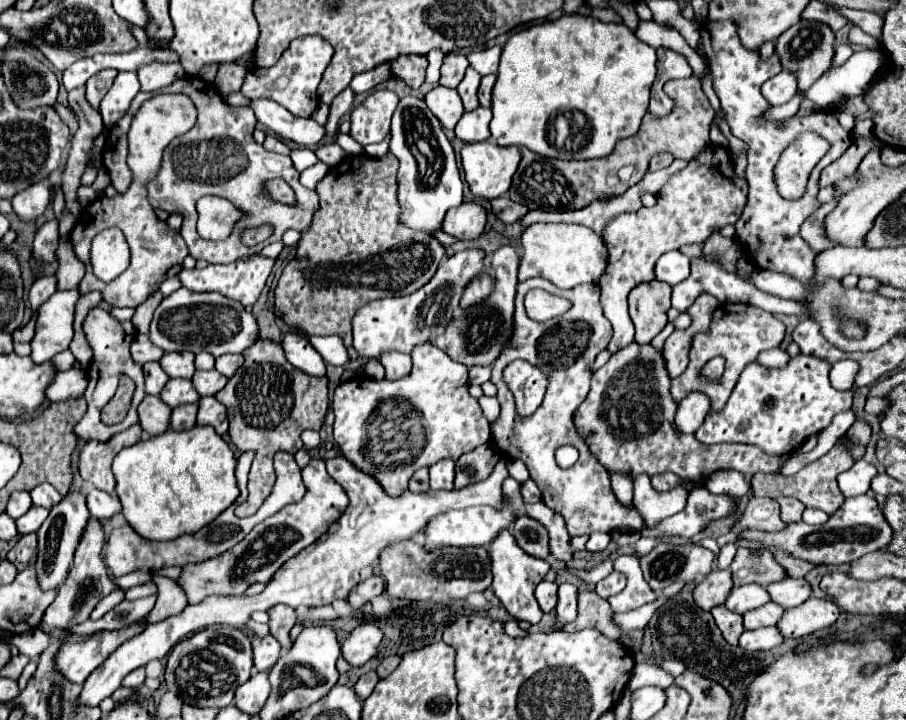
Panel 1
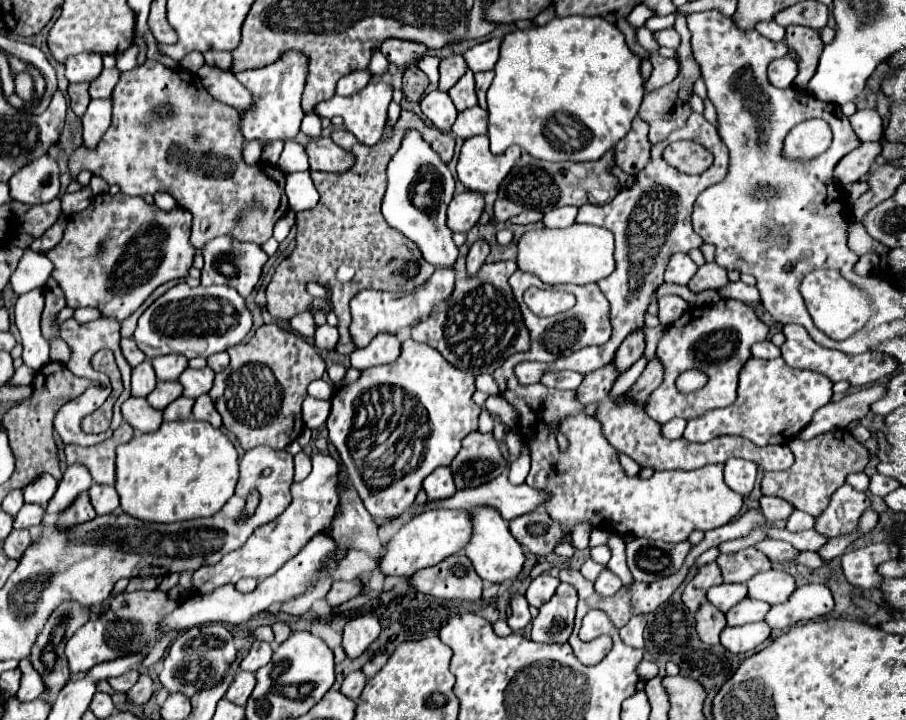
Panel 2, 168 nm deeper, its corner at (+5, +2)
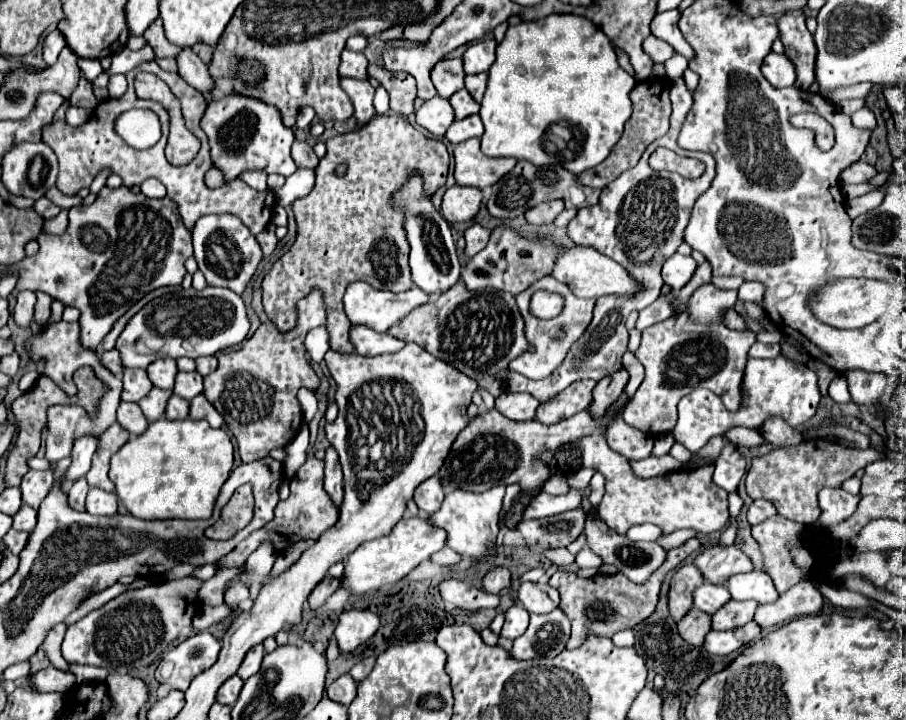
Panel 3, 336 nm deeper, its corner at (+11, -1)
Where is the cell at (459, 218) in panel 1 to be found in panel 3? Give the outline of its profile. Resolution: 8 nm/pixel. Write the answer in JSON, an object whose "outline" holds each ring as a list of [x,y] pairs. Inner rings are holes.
{"outline":[[[453,185],[443,195],[441,213],[451,223],[471,221],[477,215],[479,205],[481,205],[481,191],[477,187]]]}

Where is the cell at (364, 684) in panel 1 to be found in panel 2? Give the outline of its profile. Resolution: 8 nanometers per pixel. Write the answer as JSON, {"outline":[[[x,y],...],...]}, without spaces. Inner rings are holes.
{"outline":[[[361,670],[359,672],[351,672],[341,684],[341,692],[357,702],[361,692],[363,692],[363,688],[365,688],[365,684],[367,684],[367,678],[365,678],[365,674]]]}

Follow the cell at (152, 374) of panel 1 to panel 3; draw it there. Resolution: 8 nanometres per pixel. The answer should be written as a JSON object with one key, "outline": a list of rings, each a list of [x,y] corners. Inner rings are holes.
{"outline":[[[125,369],[121,399],[137,403],[139,399],[143,399],[149,393],[151,387],[153,387],[153,383],[149,381],[145,369]]]}

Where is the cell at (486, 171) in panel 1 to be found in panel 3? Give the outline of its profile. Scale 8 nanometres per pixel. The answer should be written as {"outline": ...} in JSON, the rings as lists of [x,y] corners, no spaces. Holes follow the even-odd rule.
{"outline":[[[467,139],[453,151],[455,179],[459,185],[485,189],[495,185],[505,173],[515,167],[515,159],[493,159],[481,153],[479,139]]]}

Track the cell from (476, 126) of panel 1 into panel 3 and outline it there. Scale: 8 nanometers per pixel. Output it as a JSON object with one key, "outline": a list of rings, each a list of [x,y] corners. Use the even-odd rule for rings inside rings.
{"outline":[[[473,115],[473,117],[465,117],[461,121],[455,121],[447,129],[447,133],[445,133],[447,141],[453,143],[453,145],[457,145],[461,141],[467,141],[471,137],[481,137],[481,135],[483,135],[483,123],[481,123],[479,115]]]}

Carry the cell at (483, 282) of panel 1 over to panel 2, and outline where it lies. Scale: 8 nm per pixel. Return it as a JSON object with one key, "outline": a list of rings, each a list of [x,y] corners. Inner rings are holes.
{"outline":[[[479,240],[479,242],[475,242],[475,244],[471,246],[471,250],[469,250],[469,254],[467,254],[467,276],[475,276],[475,272],[483,266],[487,254],[489,254],[487,242]]]}

